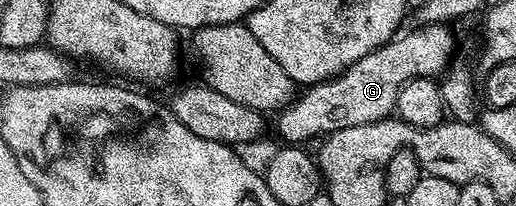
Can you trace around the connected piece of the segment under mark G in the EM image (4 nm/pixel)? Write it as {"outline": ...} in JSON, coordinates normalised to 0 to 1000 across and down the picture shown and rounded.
{"outline":[[[829,112],[806,136],[806,150],[791,170],[775,165],[746,223],[700,277],[700,296],[671,325],[659,364],[589,417],[539,544],[547,689],[556,704],[595,704],[601,675],[616,680],[645,636],[738,587],[764,544],[769,451],[787,403],[802,383],[857,369],[884,262],[882,170],[872,150],[876,136],[855,112]]]}

